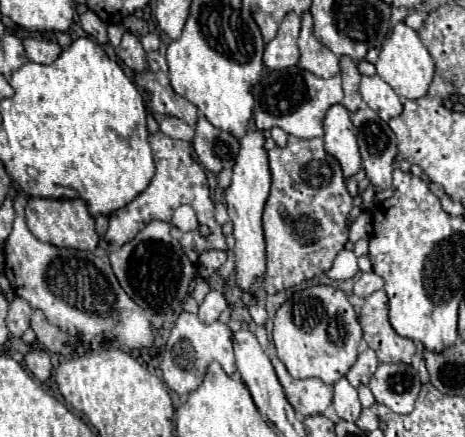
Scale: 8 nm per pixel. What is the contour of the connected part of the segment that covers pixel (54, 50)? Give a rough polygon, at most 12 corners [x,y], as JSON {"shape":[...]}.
{"shape":[[26,37],[32,63],[52,65],[62,53],[56,41]]}

